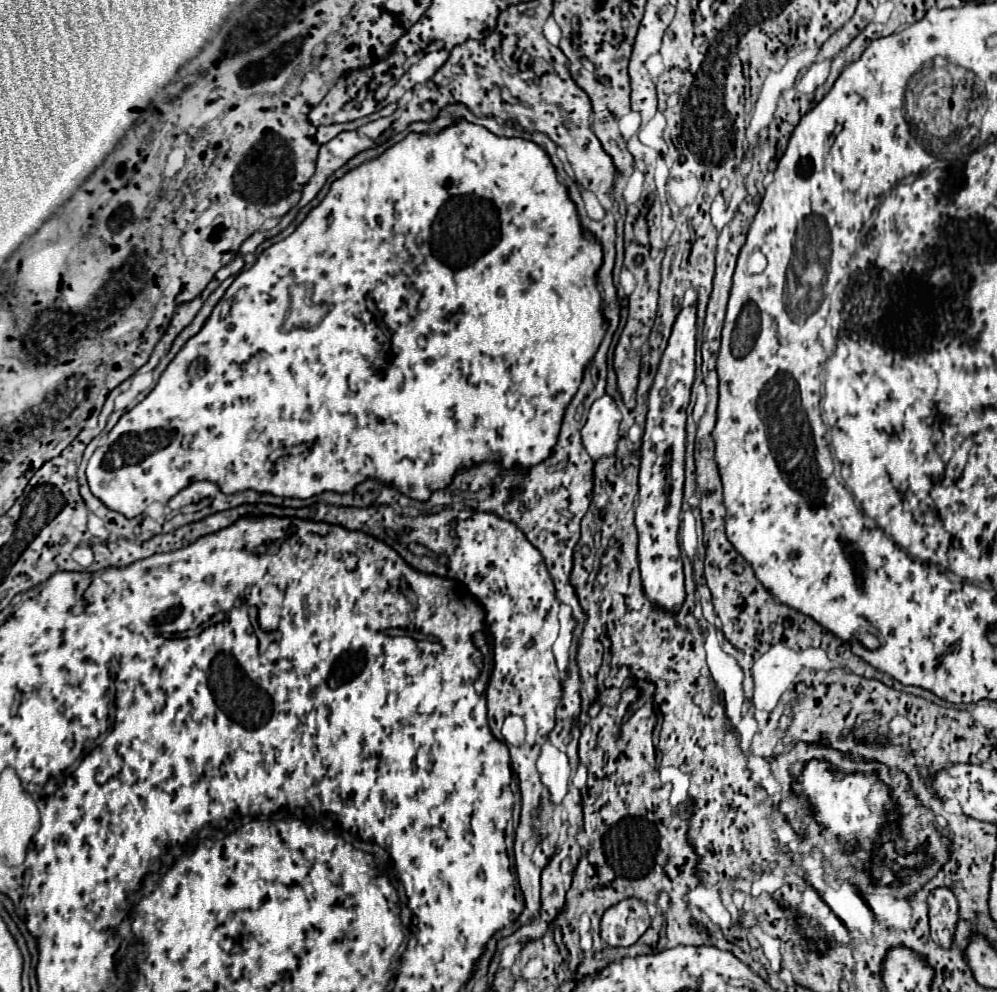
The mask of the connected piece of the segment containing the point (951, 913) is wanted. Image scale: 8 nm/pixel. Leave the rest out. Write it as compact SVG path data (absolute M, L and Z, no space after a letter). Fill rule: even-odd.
M940 887L930 893L928 903L930 903L934 941L940 947L950 947L954 937L954 927L958 921L958 901L948 887Z

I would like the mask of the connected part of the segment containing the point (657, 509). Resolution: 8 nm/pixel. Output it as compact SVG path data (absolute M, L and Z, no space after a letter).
M696 305L684 307L668 339L654 385L648 397L648 417L642 437L640 463L640 503L636 507L638 527L638 559L640 577L646 597L664 611L674 611L686 599L678 525L684 487L684 441L686 441L686 407L690 401L690 387L694 381L694 351L696 351Z

